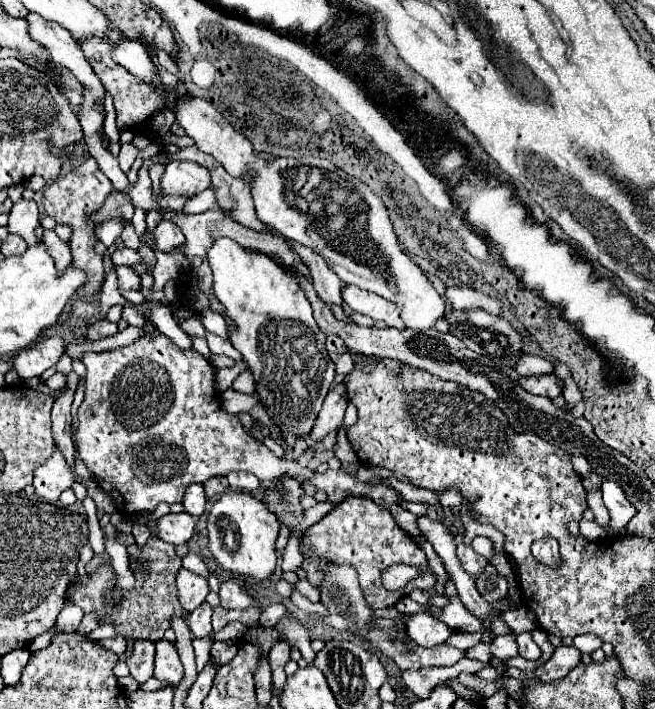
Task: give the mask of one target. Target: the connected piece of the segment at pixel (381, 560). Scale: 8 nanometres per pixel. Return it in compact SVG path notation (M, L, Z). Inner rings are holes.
M347 497L341 505L335 505L319 523L311 525L305 531L305 535L303 535L301 543L299 543L299 553L303 557L301 569L307 573L307 579L315 587L321 587L323 579L325 579L323 577L325 569L319 565L319 561L333 563L333 565L349 563L359 575L359 585L361 585L361 591L365 595L365 601L373 609L377 609L373 613L375 617L391 617L391 619L395 619L395 615L399 615L399 611L393 605L401 597L405 597L407 591L413 591L415 587L427 589L429 585L433 585L433 579L429 583L429 579L423 579L423 575L411 579L399 591L387 591L381 585L381 573L387 567L395 565L395 563L423 567L423 551L413 541L413 537L409 533L405 533L395 523L395 519L391 517L389 511L379 511L379 505L375 505L371 499L365 499L365 497ZM381 607L387 607L387 609L381 609Z

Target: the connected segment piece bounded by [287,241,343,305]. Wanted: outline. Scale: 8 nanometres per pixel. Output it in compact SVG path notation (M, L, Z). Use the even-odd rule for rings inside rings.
M287 241L287 245L299 255L301 263L309 269L317 295L325 303L341 305L341 301L343 301L341 287L343 285L341 285L341 279L333 273L333 269L329 269L329 265L325 265L325 261L321 261L321 257L317 257L317 253L313 253L311 249L305 249L305 245L297 245L295 241Z

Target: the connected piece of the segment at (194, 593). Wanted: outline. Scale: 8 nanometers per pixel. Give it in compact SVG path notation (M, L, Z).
M183 567L179 569L179 575L177 575L177 587L179 587L179 601L187 613L197 609L209 593L207 577L197 575Z

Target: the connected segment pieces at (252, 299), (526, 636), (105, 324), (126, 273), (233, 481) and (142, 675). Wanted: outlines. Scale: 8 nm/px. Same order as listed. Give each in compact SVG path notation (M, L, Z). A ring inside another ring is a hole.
M221 237L209 249L209 265L213 269L213 295L225 307L225 315L235 323L235 331L229 333L231 345L243 355L255 377L255 391L259 401L267 409L281 435L309 437L317 413L321 411L323 397L329 393L335 379L335 365L325 349L325 335L317 329L311 305L305 293L299 289L295 277L287 275L281 265L263 253L247 253L239 243L229 237Z
M521 633L517 635L517 645L519 645L519 655L529 659L529 661L539 661L541 657L541 649L537 647L537 643L533 641L531 633Z
M103 319L103 321L97 321L97 323L93 323L93 325L89 327L89 335L87 335L87 339L97 341L97 339L101 339L101 337L115 335L119 329L123 331L125 327L129 327L129 323L127 323L127 321L123 321L123 319L121 319L119 323L111 323L111 321Z
M127 265L117 267L117 275L119 275L121 289L133 289L133 291L141 289L141 277L131 267L127 267Z
M235 471L227 475L229 485L233 491L245 491L245 493L253 493L261 487L261 481L253 475L253 473L245 473L245 471Z
M135 641L133 653L127 657L129 675L137 683L145 683L149 677L153 677L153 657L155 657L155 645L151 641Z

